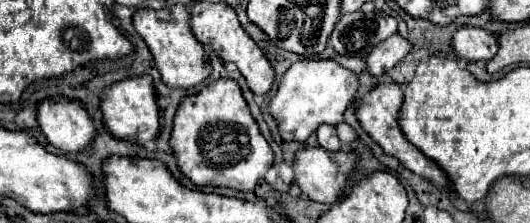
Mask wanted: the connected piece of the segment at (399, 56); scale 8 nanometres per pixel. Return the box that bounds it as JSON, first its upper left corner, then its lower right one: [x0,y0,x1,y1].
[367,34,411,76]

